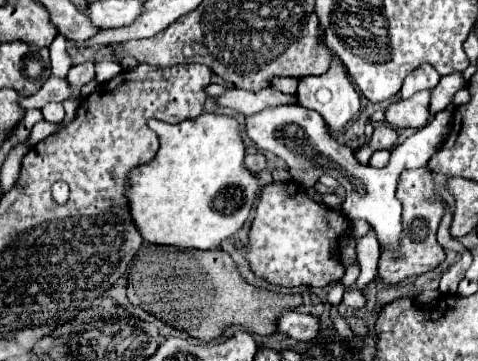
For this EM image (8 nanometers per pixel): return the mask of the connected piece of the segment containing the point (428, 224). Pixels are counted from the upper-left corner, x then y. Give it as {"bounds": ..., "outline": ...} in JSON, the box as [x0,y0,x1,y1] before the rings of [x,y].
{"bounds":[378,168,444,284],"outline":[[[416,168],[416,170],[404,170],[400,174],[398,182],[398,200],[404,206],[404,216],[402,216],[402,238],[394,254],[390,250],[381,247],[378,263],[378,278],[384,284],[398,284],[406,278],[412,278],[438,268],[444,262],[444,248],[436,242],[436,230],[440,224],[440,218],[444,214],[444,206],[438,200],[436,184],[426,168]]]}

